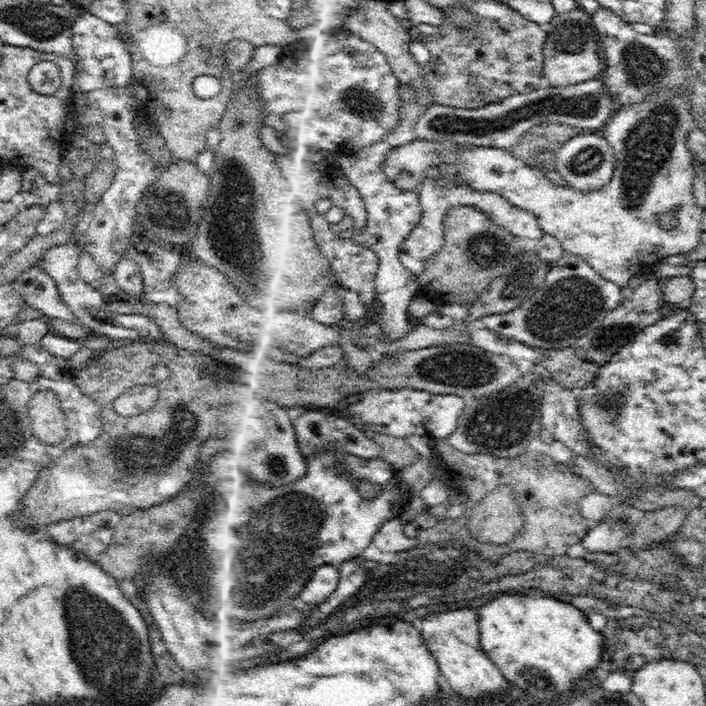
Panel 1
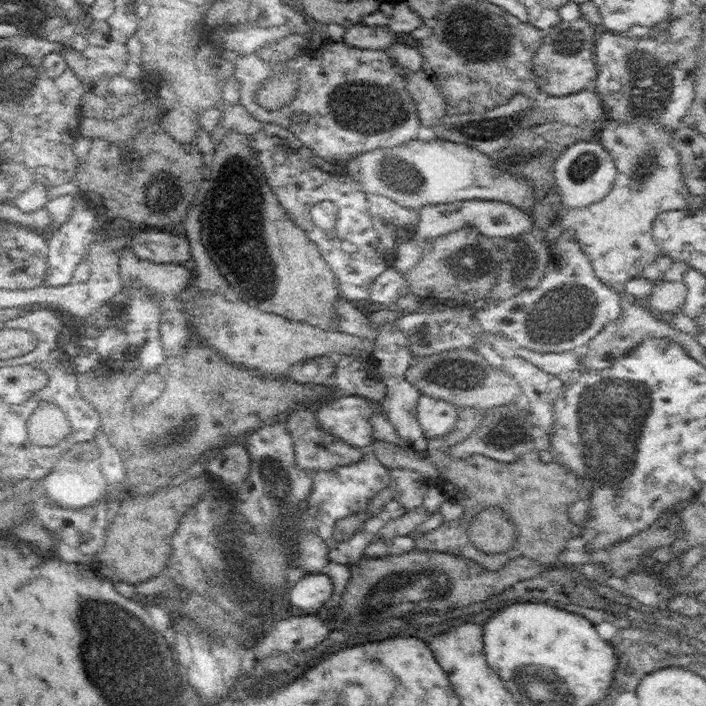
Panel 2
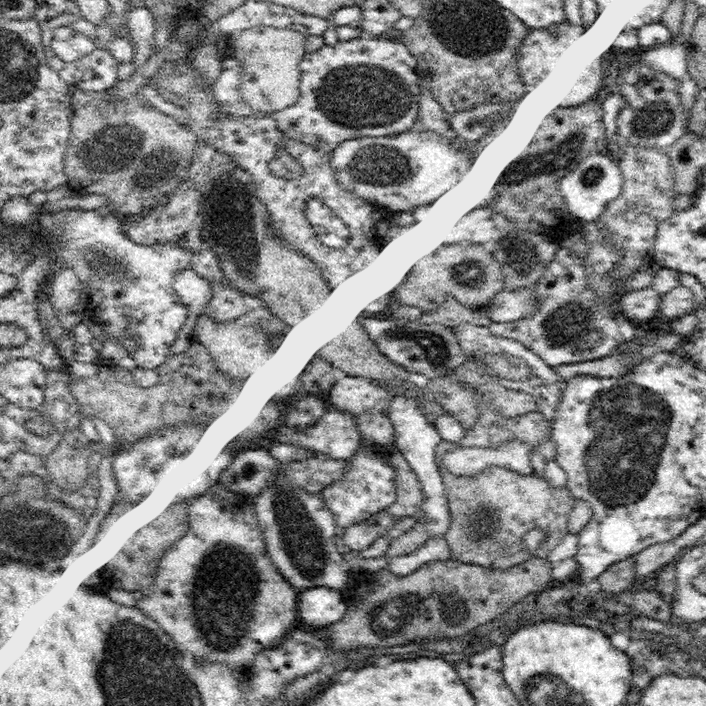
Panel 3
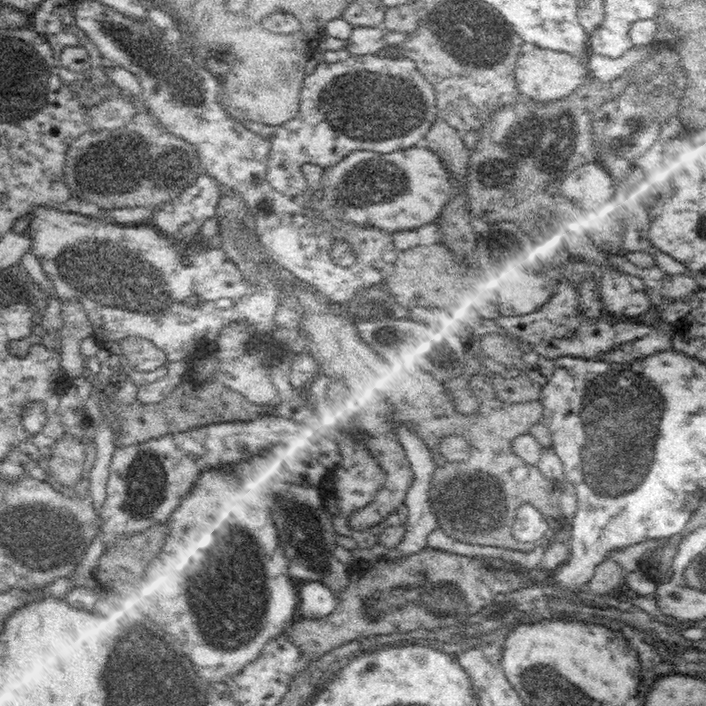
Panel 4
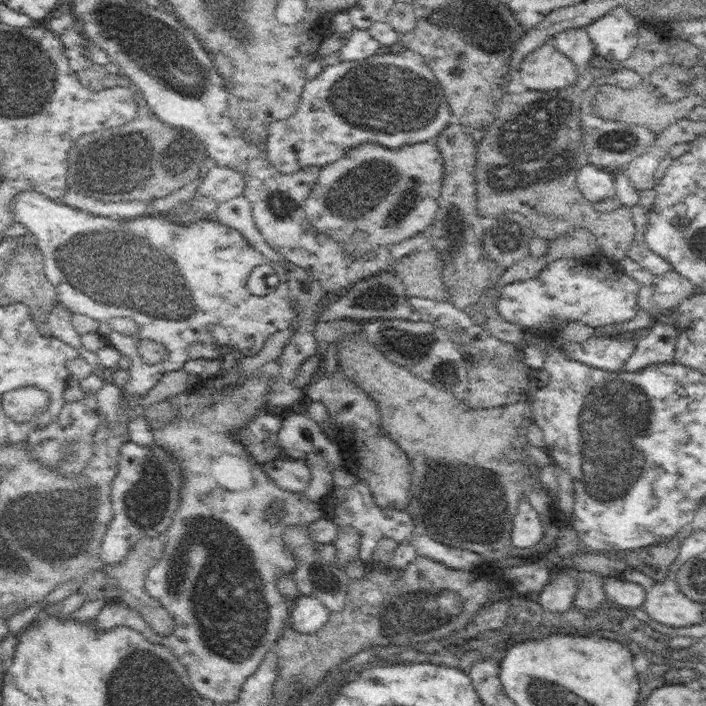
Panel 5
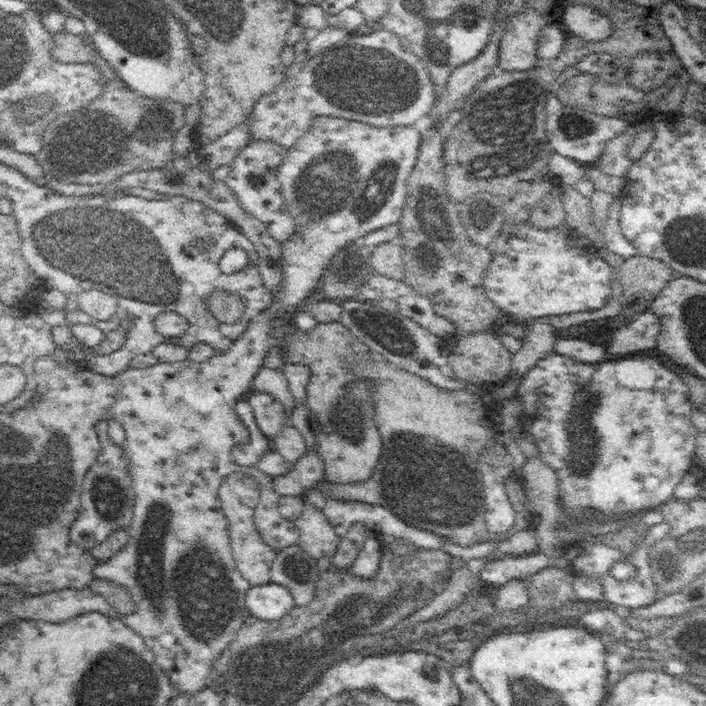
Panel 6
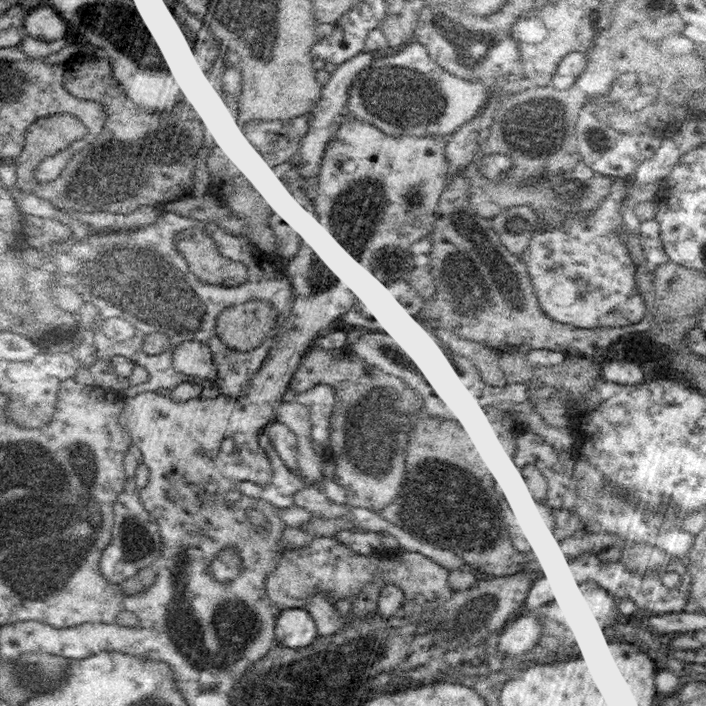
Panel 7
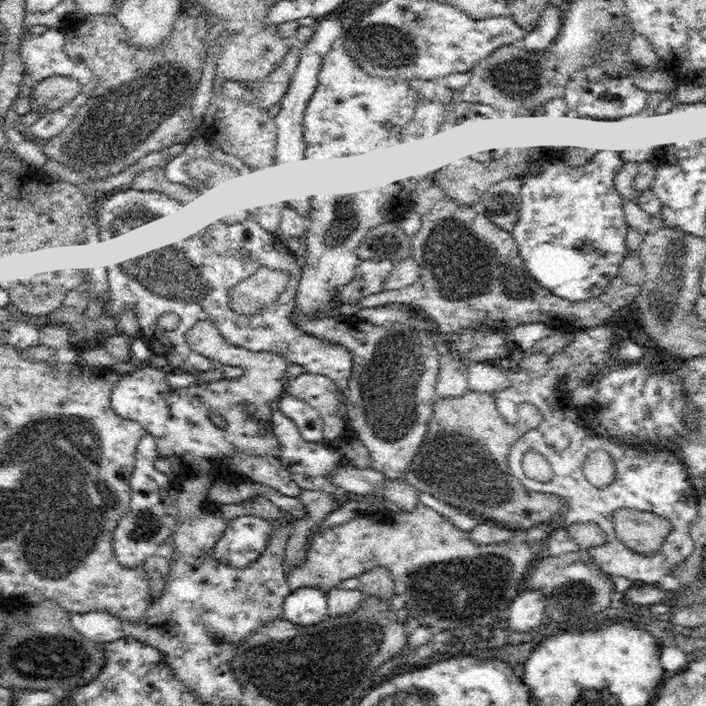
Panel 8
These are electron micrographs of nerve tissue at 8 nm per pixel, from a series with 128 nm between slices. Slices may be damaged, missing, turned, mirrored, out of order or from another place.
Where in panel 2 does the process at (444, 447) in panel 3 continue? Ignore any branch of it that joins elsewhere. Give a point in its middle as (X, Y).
(537, 495)

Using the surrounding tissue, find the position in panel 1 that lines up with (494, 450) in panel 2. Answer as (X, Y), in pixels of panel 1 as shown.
(495, 445)

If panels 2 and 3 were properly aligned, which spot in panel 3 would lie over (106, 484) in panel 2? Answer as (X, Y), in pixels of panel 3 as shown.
(99, 477)

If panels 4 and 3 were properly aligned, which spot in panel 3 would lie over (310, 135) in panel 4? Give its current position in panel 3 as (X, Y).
(307, 123)

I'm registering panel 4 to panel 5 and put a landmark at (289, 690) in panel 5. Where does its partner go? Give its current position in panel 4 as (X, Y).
(294, 686)

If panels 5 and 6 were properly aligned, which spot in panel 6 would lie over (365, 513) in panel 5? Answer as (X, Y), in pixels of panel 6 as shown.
(334, 493)

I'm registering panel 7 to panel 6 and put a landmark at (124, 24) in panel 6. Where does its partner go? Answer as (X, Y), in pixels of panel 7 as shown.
(138, 54)

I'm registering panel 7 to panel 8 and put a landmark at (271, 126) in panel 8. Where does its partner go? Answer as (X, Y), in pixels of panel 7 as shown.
(292, 171)

